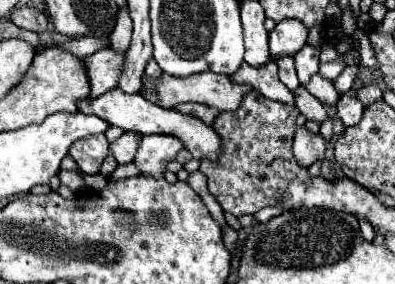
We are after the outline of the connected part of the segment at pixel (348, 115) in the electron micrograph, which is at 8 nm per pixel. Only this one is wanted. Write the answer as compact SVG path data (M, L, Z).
M351 89L351 91L347 91L347 93L341 95L341 99L337 103L337 115L341 117L341 121L345 123L345 127L355 125L363 117L363 111L365 111L365 107L357 99L357 91L355 89Z

